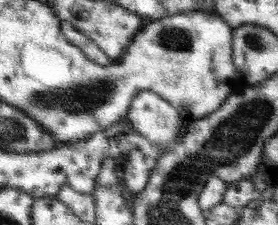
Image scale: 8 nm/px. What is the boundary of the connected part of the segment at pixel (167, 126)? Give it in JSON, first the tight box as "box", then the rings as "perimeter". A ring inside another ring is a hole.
{"box":[124,90,182,148],"perimeter":[[[145,90],[132,101],[124,118],[137,129],[141,138],[153,146],[167,148],[178,137],[182,115],[157,93]]]}

